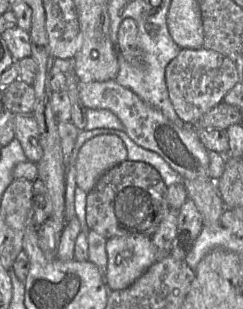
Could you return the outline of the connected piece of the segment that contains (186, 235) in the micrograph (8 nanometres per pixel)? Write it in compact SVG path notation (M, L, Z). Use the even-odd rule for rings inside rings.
M188 198L178 211L177 233L171 246L171 255L186 261L202 228L202 215L193 200Z

